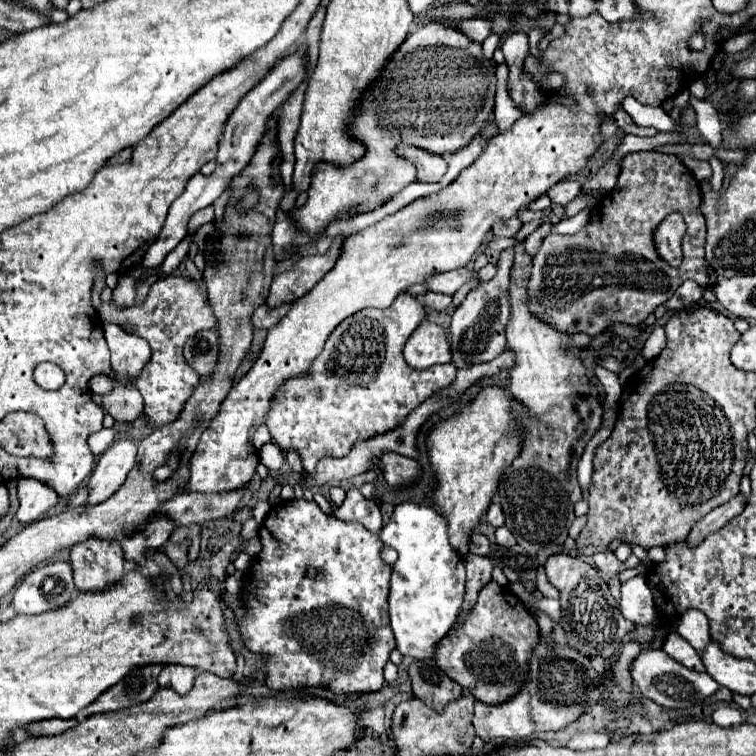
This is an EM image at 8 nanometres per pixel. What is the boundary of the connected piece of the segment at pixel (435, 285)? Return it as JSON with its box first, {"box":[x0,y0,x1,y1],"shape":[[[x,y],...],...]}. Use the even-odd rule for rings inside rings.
{"box":[426,267,480,295],"shape":[[[460,267],[460,269],[448,271],[448,273],[440,273],[440,275],[430,277],[430,281],[426,281],[426,285],[428,285],[430,291],[444,293],[444,295],[454,295],[462,285],[470,283],[472,279],[480,279],[478,271],[468,269],[468,267]]]}

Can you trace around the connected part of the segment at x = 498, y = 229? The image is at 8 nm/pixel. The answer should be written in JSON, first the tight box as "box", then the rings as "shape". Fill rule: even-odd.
{"box":[492,217,522,237],"shape":[[[512,217],[512,219],[506,219],[506,221],[500,221],[500,223],[494,223],[492,225],[492,233],[496,237],[514,237],[522,227],[522,221],[518,217]]]}

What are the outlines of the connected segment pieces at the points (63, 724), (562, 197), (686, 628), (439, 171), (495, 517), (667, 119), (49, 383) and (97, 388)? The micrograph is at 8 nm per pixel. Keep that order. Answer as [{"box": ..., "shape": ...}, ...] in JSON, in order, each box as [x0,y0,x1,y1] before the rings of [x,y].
[{"box":[28,719,72,737],"shape":[[[42,719],[34,725],[30,725],[28,733],[32,733],[34,737],[44,737],[44,735],[60,735],[64,733],[66,729],[70,729],[72,723],[70,721],[64,721],[64,719]]]},{"box":[548,183,582,205],"shape":[[[578,183],[554,185],[554,187],[548,191],[548,197],[550,197],[552,203],[556,203],[556,205],[568,205],[580,191],[582,191],[582,187],[580,187]]]},{"box":[676,609,710,651],"shape":[[[688,609],[680,615],[678,619],[678,629],[676,629],[686,641],[690,641],[690,645],[698,651],[702,649],[702,645],[706,645],[706,641],[710,641],[710,633],[708,633],[708,619],[702,611],[698,609]]]},{"box":[398,145,446,183],"shape":[[[402,145],[402,149],[398,149],[398,153],[402,153],[402,157],[406,157],[408,161],[414,161],[414,165],[418,169],[418,181],[436,183],[446,173],[446,161],[440,155],[432,155],[432,153],[426,153],[426,151],[410,147],[410,145]]]},{"box":[486,503,504,527],"shape":[[[492,503],[492,505],[488,507],[486,521],[488,521],[492,527],[502,527],[502,525],[504,525],[504,513],[502,513],[502,507],[500,507],[498,503]]]},{"box":[622,95,676,131],"shape":[[[632,95],[624,97],[622,107],[624,107],[624,111],[632,117],[632,121],[634,121],[636,125],[656,127],[658,131],[674,131],[674,129],[676,129],[676,121],[674,121],[668,113],[664,113],[662,107],[642,105],[642,103],[638,103]]]},{"box":[34,363,62,389],"shape":[[[40,363],[34,371],[36,383],[44,389],[58,389],[62,385],[62,369],[58,369],[54,363]]]},{"box":[88,375,114,397],"shape":[[[96,375],[96,377],[90,379],[88,385],[90,385],[92,395],[98,395],[98,397],[104,397],[114,387],[114,383],[112,383],[112,379],[108,375]]]}]

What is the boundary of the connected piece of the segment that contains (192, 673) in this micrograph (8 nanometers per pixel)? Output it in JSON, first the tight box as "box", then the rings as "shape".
{"box":[158,665,196,695],"shape":[[[166,665],[158,677],[158,683],[162,687],[170,687],[180,695],[186,695],[192,689],[192,683],[196,679],[196,669],[194,667],[184,667],[184,665]]]}

